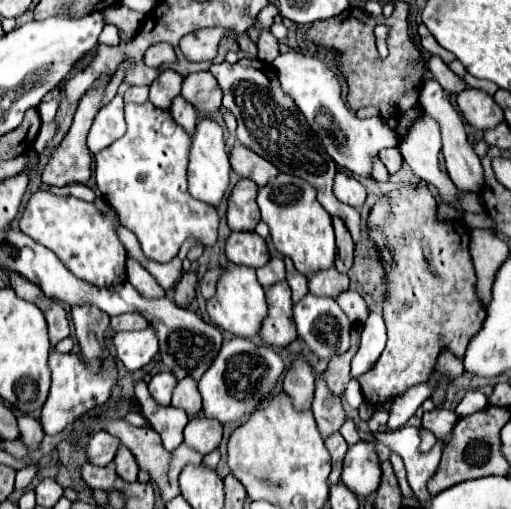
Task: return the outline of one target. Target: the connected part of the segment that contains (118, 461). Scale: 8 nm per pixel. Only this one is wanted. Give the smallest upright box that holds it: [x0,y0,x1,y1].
[113,445,139,483]

